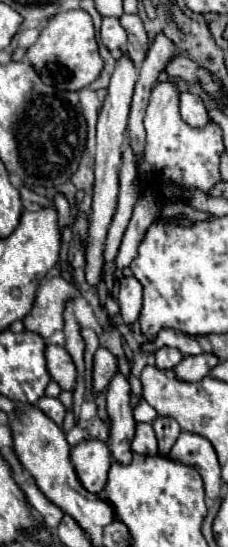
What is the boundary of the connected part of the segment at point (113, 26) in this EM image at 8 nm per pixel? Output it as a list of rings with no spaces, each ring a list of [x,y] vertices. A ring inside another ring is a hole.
[[[103,17],[103,25],[101,25],[101,41],[103,41],[103,45],[105,45],[109,51],[125,47],[127,35],[125,35],[125,29],[121,27],[119,19]]]

